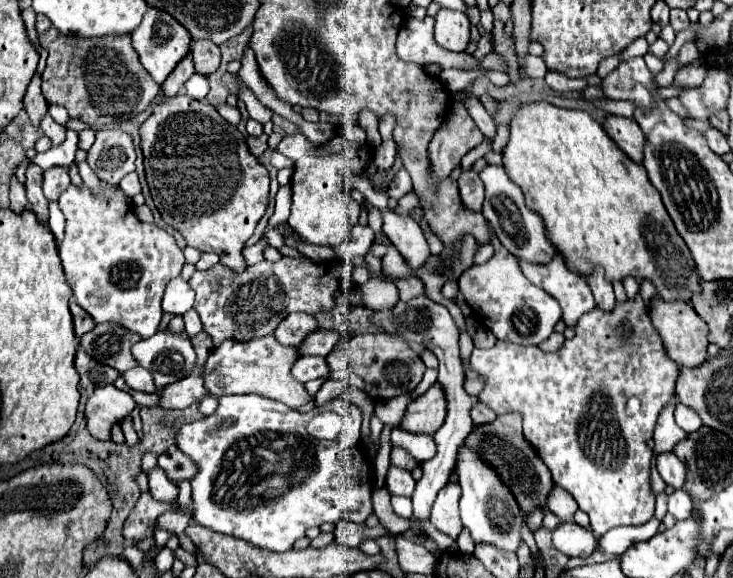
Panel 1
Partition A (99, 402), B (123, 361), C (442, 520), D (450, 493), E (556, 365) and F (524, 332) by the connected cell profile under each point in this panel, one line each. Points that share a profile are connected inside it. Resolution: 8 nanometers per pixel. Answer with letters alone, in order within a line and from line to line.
A
B
C D
E
F

